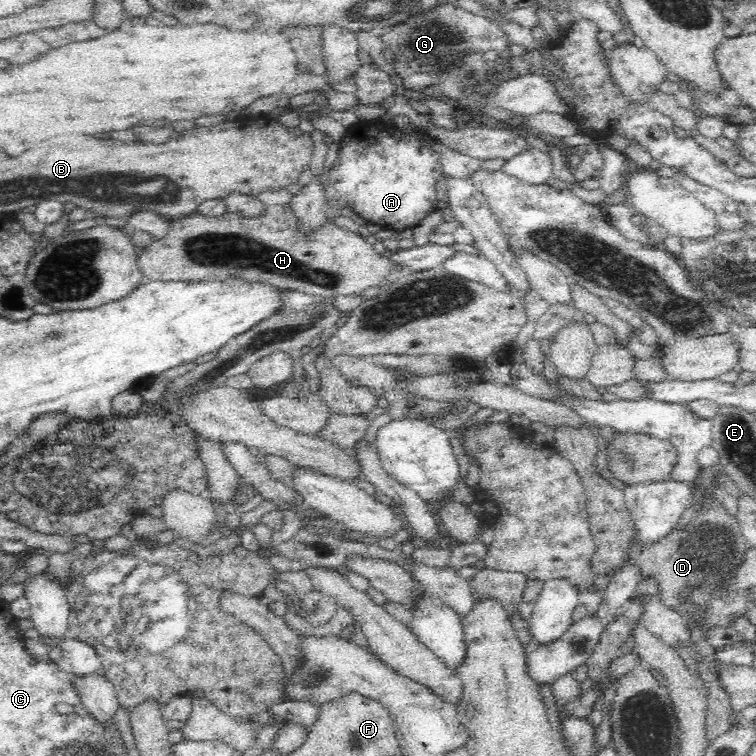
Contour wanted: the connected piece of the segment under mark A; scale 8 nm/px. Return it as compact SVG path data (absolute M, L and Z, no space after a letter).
M380 119L360 120L341 138L338 158L328 172L328 184L336 190L342 203L352 208L355 217L362 217L366 223L380 225L386 231L413 229L430 216L438 204L436 184L443 177L443 165L440 154L434 150L434 143L427 133L405 121L398 132L393 123L388 125Z

